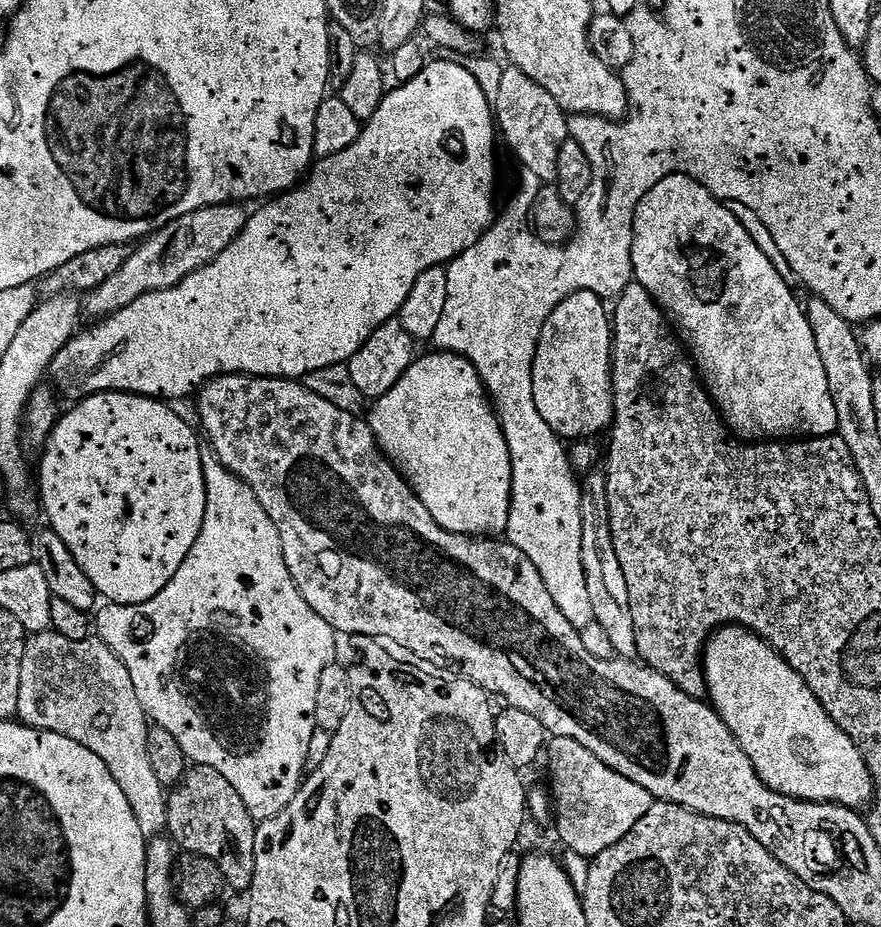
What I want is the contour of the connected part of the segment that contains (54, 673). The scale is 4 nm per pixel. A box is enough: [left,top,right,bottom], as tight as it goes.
[16,630,167,838]

